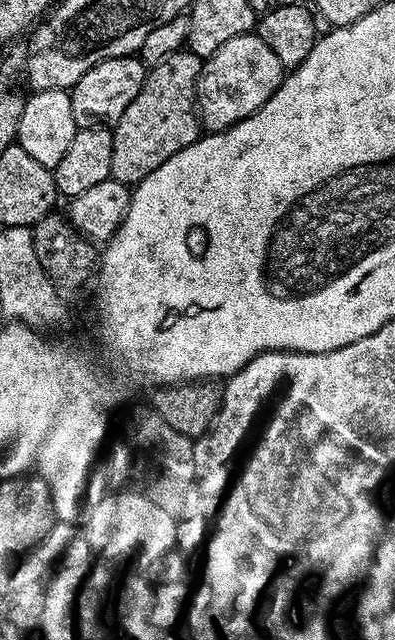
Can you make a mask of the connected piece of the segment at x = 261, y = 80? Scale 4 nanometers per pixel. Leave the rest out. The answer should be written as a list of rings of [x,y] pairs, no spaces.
[[[258,33],[233,36],[229,44],[221,44],[214,56],[204,61],[199,80],[195,83],[195,100],[200,123],[211,132],[227,130],[233,124],[248,118],[250,114],[257,113],[275,95],[284,77],[285,68],[281,60],[277,60],[273,48],[269,48],[269,44],[265,44],[265,40],[261,40]]]

